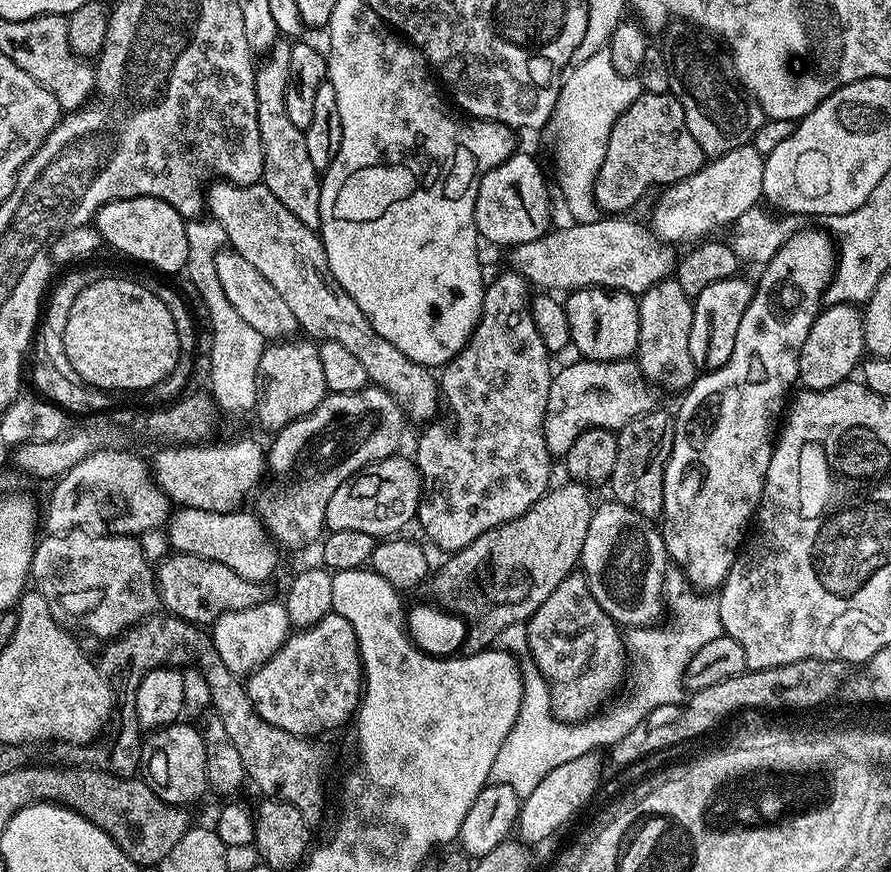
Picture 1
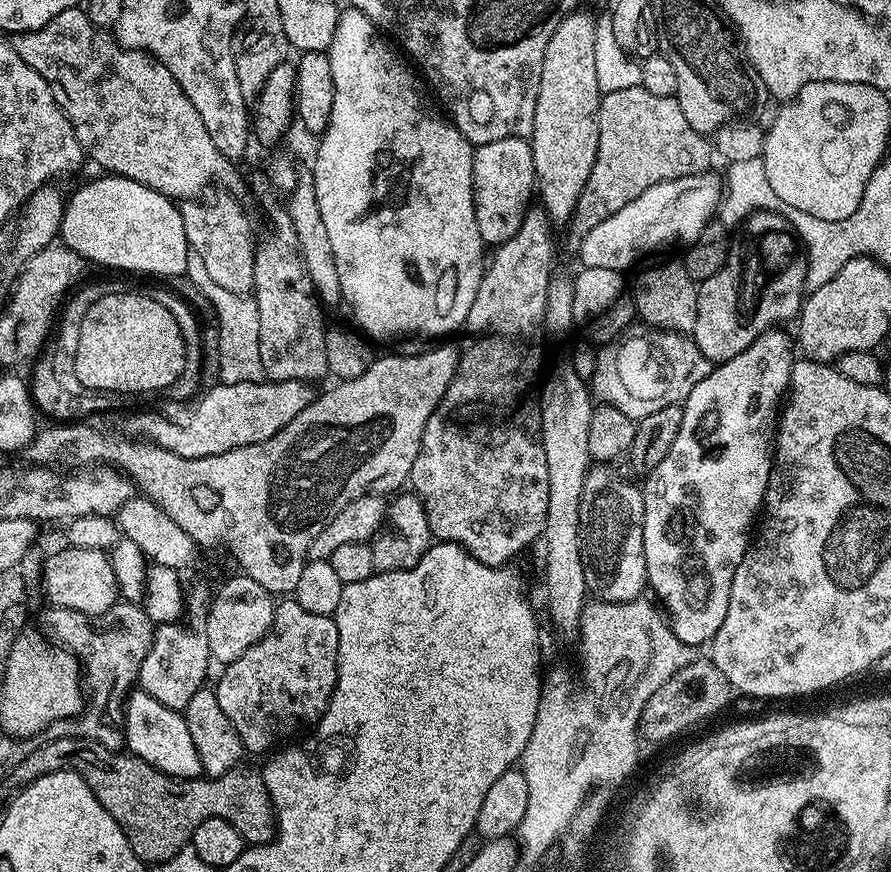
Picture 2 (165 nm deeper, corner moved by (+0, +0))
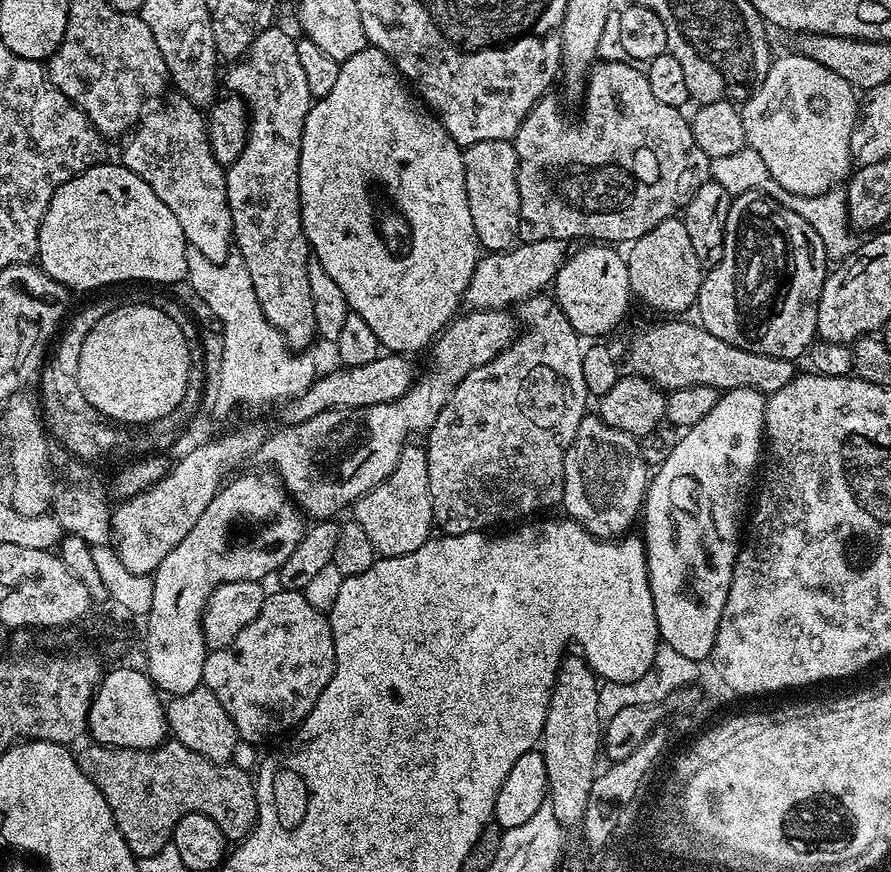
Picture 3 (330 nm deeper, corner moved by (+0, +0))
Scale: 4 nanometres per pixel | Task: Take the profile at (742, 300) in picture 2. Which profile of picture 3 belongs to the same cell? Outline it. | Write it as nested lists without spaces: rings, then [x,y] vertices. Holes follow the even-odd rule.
[[[743,192],[741,196],[735,197],[730,206],[730,214],[726,214],[726,234],[724,235],[724,256],[712,268],[704,273],[704,281],[700,287],[700,293],[696,299],[695,311],[700,311],[699,323],[714,338],[722,338],[730,346],[738,346],[742,350],[750,350],[754,354],[766,354],[774,358],[786,358],[796,362],[807,353],[817,339],[816,327],[818,326],[818,302],[820,301],[820,291],[824,285],[830,271],[830,261],[826,250],[822,246],[822,238],[818,238],[818,230],[802,218],[793,208],[788,207],[787,203],[770,198],[764,192]]]

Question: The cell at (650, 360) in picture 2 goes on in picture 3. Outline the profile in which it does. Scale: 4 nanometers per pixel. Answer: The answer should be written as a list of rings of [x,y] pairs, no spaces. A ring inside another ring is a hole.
[[[668,318],[665,324],[652,324],[644,328],[632,340],[628,348],[631,371],[645,376],[659,388],[668,392],[682,386],[710,386],[717,390],[729,388],[753,388],[756,392],[771,394],[782,390],[798,374],[793,361],[774,358],[766,354],[754,354],[738,346],[714,338],[699,323],[687,324],[684,318]]]

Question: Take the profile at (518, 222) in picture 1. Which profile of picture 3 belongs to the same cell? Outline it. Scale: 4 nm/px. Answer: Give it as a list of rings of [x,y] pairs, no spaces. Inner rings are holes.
[[[491,140],[467,145],[464,153],[466,202],[470,202],[470,218],[481,249],[506,252],[520,235],[520,199],[518,198],[518,158],[512,140]]]

